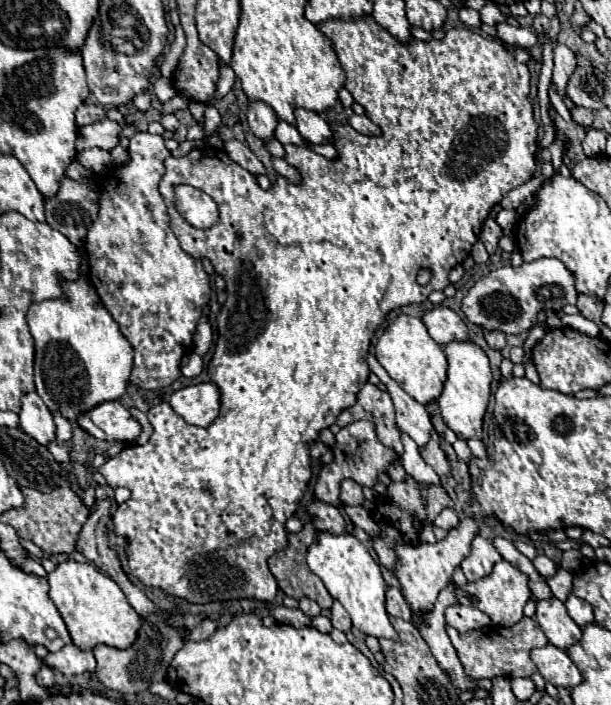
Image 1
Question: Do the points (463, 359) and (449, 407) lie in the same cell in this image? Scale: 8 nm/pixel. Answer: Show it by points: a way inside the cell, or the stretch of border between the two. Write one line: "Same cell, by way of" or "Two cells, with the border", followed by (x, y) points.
Same cell, by way of (457, 410)

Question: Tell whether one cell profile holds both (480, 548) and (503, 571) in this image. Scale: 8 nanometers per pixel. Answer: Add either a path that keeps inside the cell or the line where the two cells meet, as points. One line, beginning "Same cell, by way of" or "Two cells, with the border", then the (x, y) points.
Two cells, with the border (467, 582), (477, 582), (480, 578), (486, 577), (493, 570), (493, 567), (498, 562), (501, 562), (503, 559)

